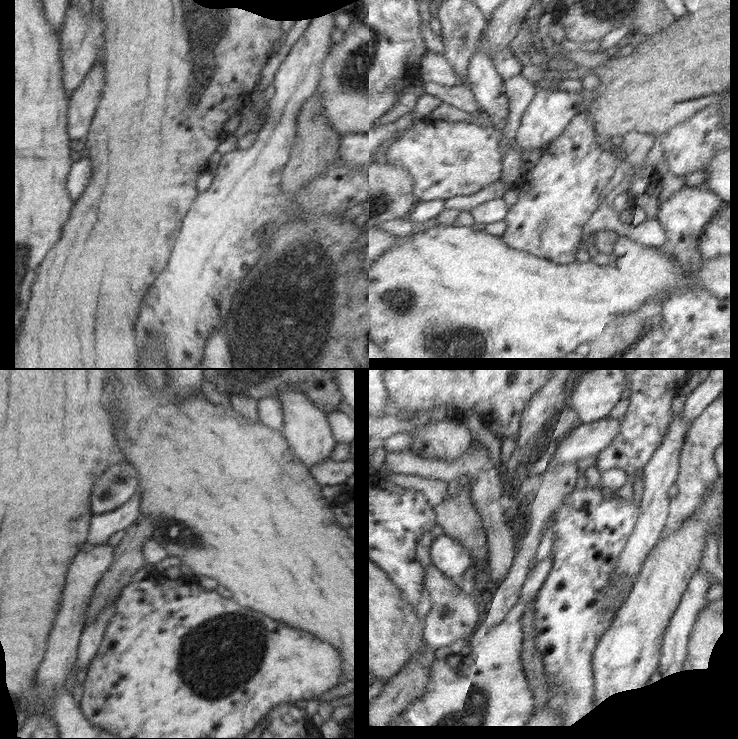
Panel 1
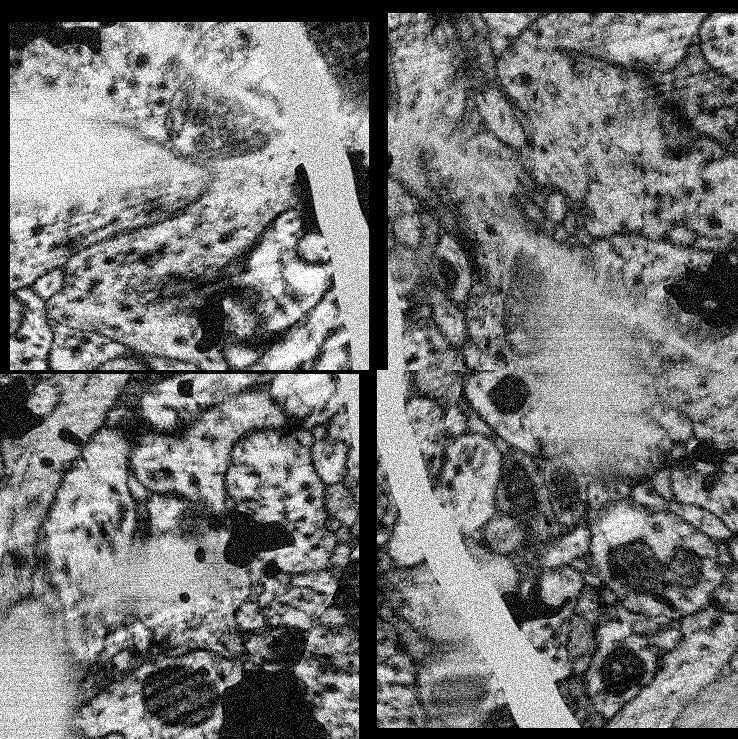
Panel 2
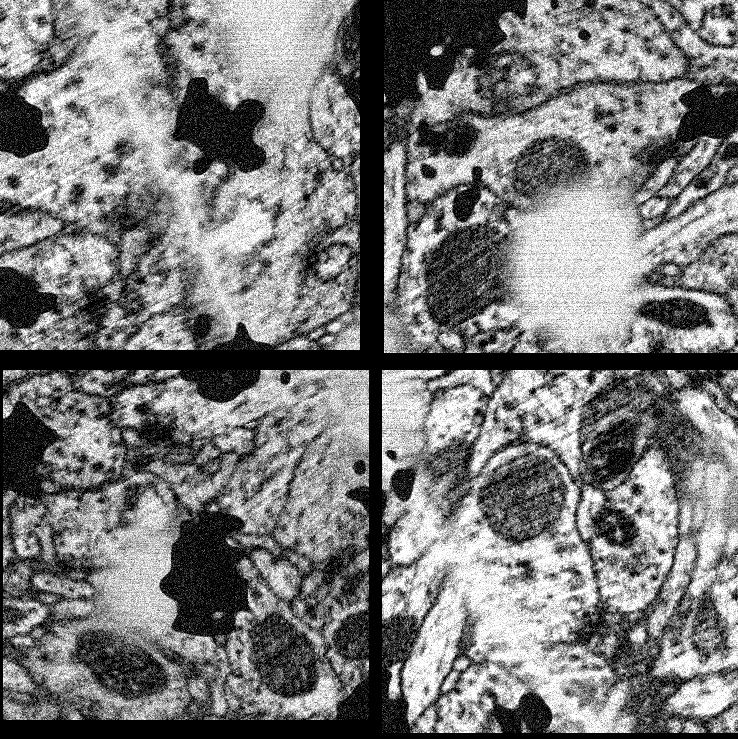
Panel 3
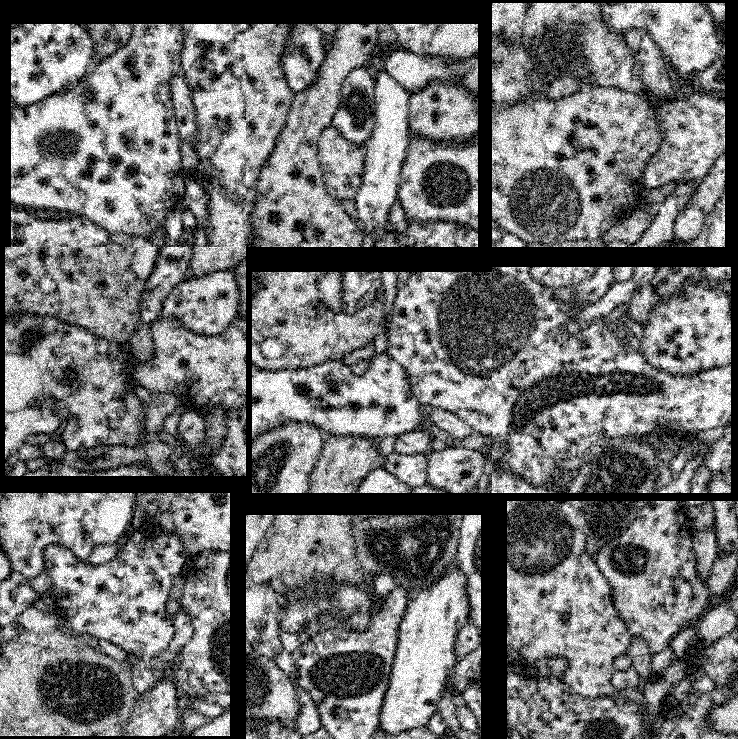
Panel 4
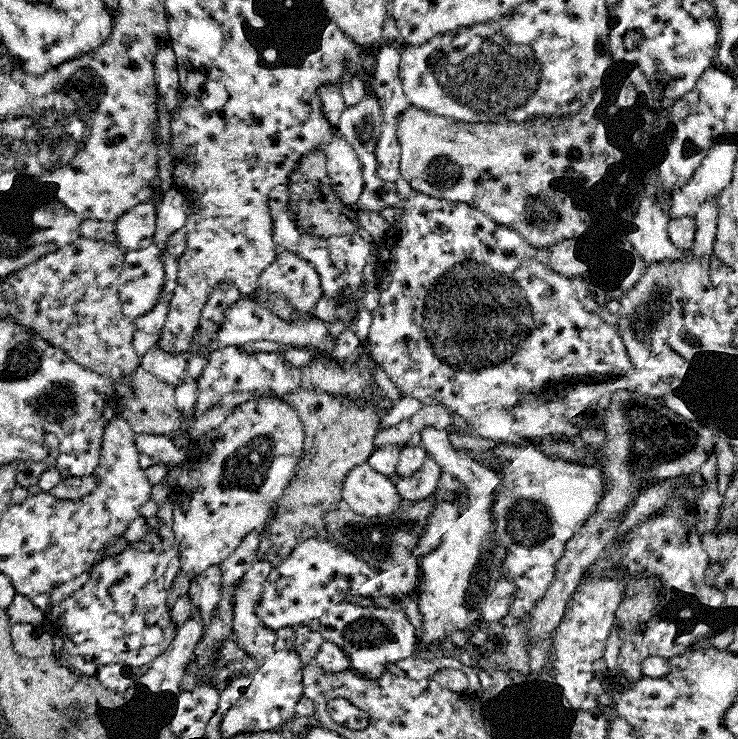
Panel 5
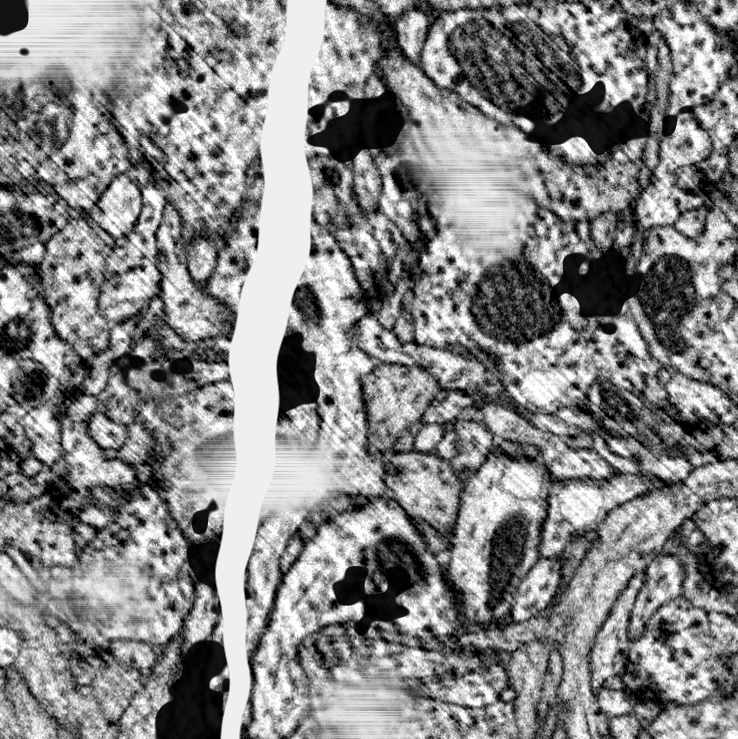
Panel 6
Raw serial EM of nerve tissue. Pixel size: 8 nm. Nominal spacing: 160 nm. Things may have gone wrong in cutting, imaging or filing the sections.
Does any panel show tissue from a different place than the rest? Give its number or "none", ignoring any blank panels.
1

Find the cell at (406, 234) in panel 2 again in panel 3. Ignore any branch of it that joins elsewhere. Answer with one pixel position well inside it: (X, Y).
(590, 150)

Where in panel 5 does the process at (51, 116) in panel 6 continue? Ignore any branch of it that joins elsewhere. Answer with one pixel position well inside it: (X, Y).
(86, 130)

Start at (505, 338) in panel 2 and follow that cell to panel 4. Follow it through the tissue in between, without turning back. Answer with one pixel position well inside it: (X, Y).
(297, 224)

